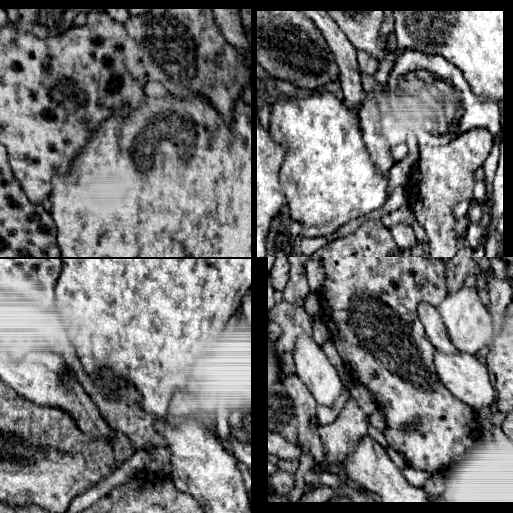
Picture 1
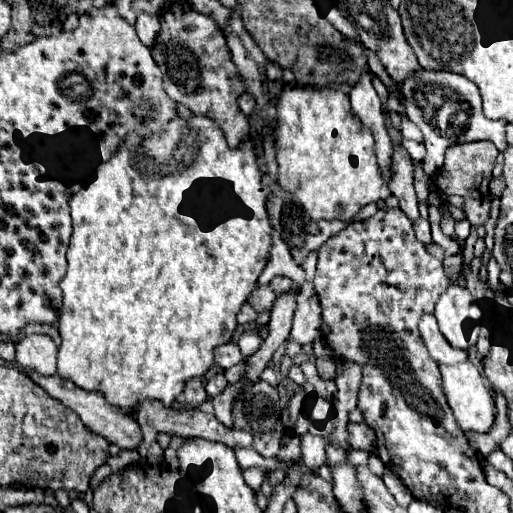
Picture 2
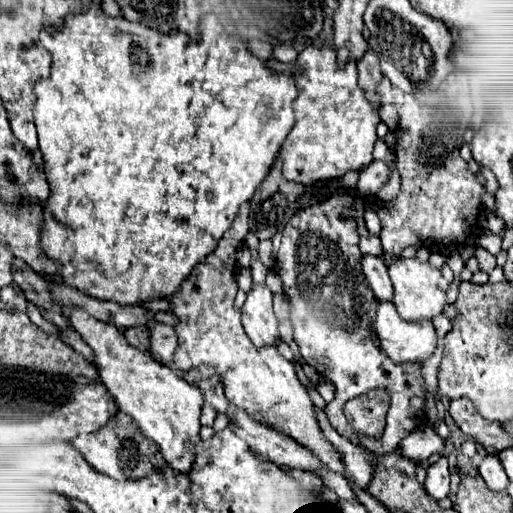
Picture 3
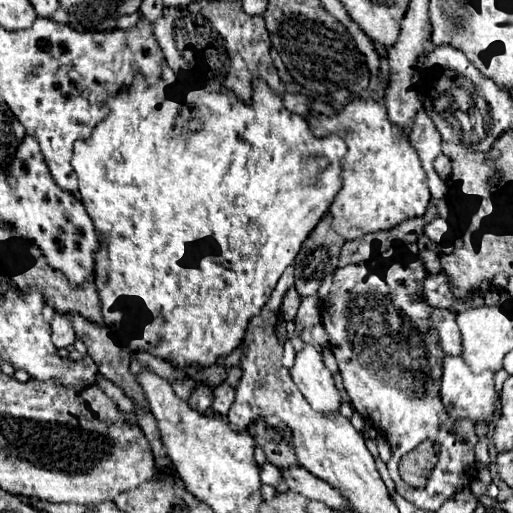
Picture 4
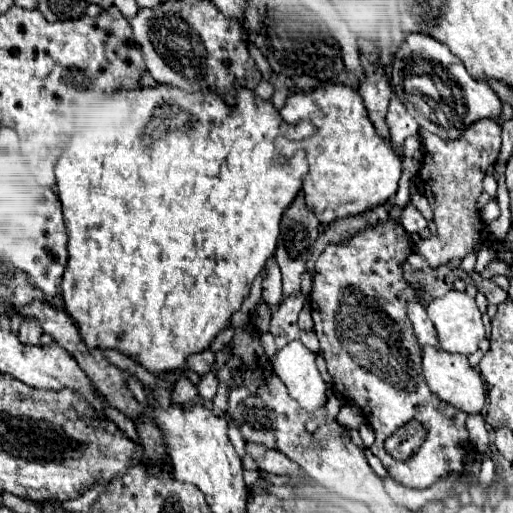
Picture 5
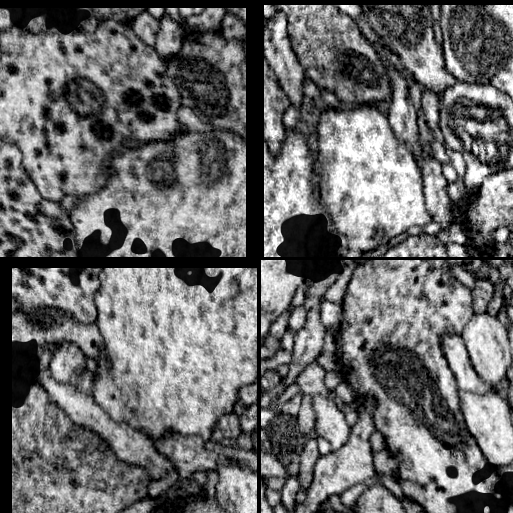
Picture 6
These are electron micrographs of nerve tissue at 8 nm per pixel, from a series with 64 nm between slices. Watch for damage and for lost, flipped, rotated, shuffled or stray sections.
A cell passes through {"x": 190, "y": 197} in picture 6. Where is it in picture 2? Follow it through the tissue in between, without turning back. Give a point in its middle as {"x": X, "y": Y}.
{"x": 164, "y": 241}

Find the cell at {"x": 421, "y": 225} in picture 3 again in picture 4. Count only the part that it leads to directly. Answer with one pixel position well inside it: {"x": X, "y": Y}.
{"x": 483, "y": 183}

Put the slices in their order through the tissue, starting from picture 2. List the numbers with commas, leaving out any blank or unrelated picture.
2, 6, 1, 5, 4, 3

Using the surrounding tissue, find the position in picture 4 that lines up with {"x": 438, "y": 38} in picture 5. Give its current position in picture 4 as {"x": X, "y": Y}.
{"x": 470, "y": 58}

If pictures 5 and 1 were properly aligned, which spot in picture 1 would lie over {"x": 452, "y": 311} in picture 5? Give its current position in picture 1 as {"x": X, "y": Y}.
{"x": 461, "y": 309}

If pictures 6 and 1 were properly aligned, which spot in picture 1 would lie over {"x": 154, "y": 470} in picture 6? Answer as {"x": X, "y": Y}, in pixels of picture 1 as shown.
{"x": 108, "y": 447}

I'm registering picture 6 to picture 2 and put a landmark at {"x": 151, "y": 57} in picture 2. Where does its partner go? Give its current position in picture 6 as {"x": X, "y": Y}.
{"x": 175, "y": 81}

